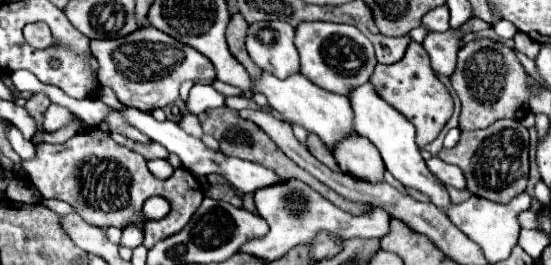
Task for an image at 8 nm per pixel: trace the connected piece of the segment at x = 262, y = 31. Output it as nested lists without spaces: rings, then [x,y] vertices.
[[[260,21],[248,27],[246,49],[250,59],[270,75],[286,79],[300,71],[300,57],[294,45],[296,29],[284,21]]]

